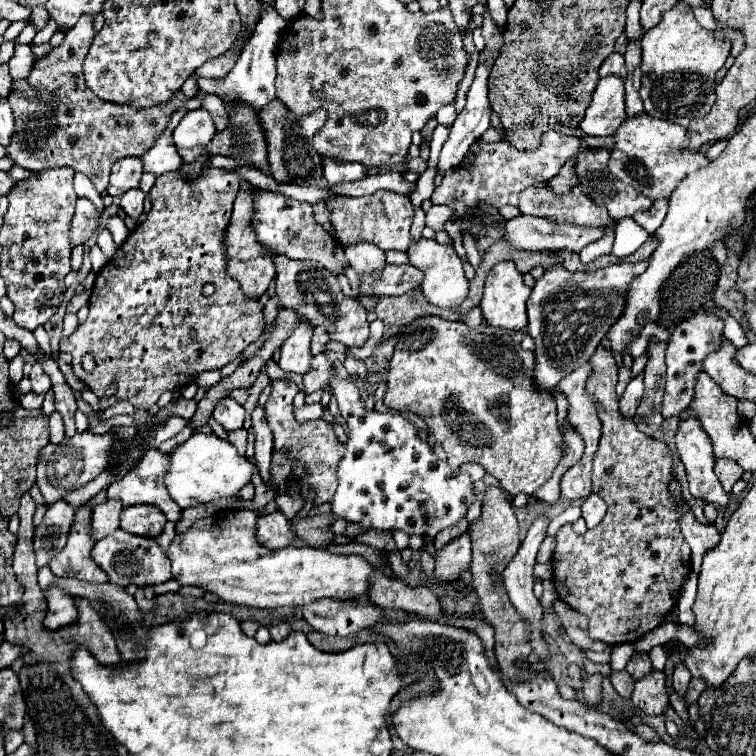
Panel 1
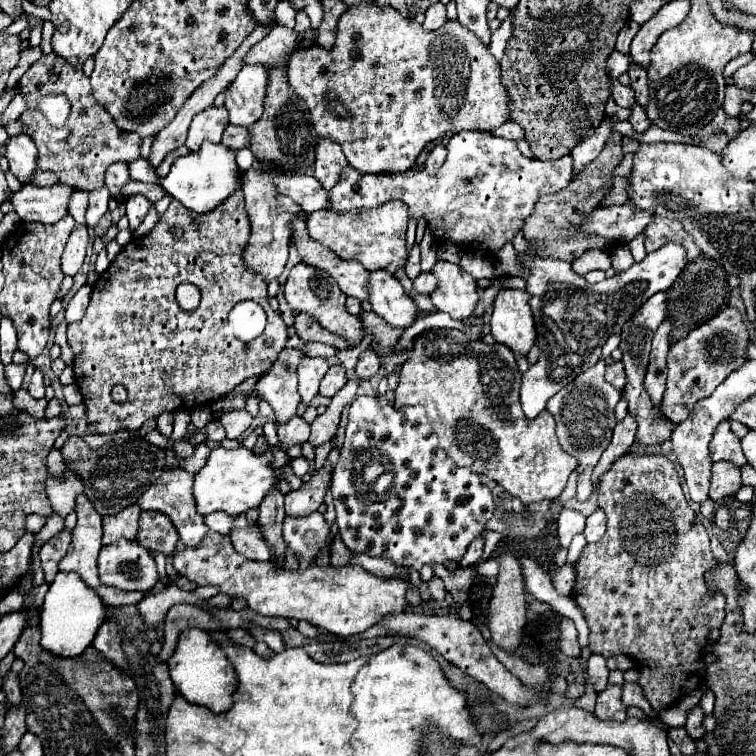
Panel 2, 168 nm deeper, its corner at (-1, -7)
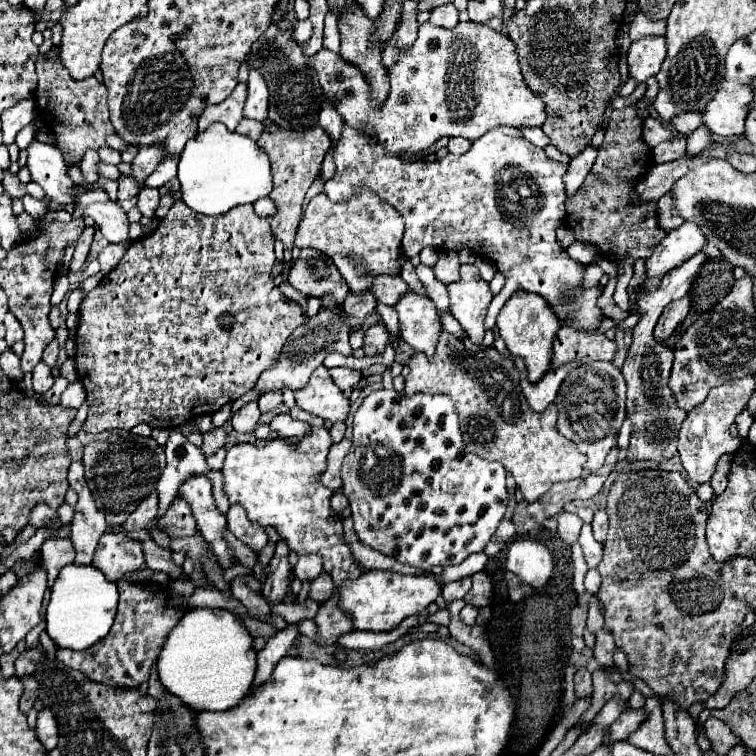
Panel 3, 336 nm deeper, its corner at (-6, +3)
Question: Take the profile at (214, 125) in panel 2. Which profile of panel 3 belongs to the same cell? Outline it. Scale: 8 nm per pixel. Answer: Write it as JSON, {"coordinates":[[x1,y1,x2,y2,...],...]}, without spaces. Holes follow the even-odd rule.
{"coordinates":[[239,83,235,87,235,91,223,101,223,103,217,103,217,105,209,105,201,119,199,119,199,131,203,131,205,127,209,127,211,123,215,121,221,121,227,125,227,129,235,131,235,127,239,125,239,121,243,119,243,105,245,105,245,99,247,99,247,83]]}

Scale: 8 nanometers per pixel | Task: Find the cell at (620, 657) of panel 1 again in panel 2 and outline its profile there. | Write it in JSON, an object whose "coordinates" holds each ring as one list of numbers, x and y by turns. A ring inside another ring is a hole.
{"coordinates":[[608,685,602,693,598,693,594,715,598,719,612,719,612,721,624,721,626,719,626,707,620,701,620,685]]}

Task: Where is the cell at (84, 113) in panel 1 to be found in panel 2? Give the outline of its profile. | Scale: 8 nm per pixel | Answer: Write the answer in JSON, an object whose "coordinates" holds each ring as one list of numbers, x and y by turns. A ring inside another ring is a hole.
{"coordinates":[[42,55,20,79,22,89,26,89,30,97,28,109,20,115,20,123,26,129,38,147,36,167,42,171,52,171,58,175,58,181,84,191,98,191,104,187,104,173,116,161,134,161,140,157,142,137,130,131,120,131,110,119,110,113,98,105,92,97,89,78,82,73,82,67,70,67,66,59,58,59,58,55],[42,93,64,93,72,105,70,117,62,129,52,129,48,121,34,109,34,99]]}

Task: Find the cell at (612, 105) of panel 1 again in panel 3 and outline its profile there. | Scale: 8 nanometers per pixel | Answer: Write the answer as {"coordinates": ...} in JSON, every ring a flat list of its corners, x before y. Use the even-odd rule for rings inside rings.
{"coordinates":[[589,145,589,147,585,147,583,153,579,153,577,157,571,159,569,169,565,173,565,193,567,195,577,193,577,189,583,185,585,175,591,171,591,167,595,163,595,157,597,157,597,149,593,149]]}

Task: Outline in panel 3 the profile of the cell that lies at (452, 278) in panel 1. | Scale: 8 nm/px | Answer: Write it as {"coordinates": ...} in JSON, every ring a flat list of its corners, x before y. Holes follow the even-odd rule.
{"coordinates":[[461,265,461,279,447,285,451,313,461,323,473,343,481,343,485,335,485,315,493,293,489,283,479,277,475,265]]}

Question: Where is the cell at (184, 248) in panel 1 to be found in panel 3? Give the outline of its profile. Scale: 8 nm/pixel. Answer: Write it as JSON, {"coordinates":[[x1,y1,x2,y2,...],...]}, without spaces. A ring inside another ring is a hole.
{"coordinates":[[175,201,167,217,161,219,159,227,149,237,141,237,135,243,131,243,119,265,111,273,107,273,101,279,101,283,81,303,79,327,75,337,77,343,75,365,77,365,79,381,83,383,89,401,89,415,83,423,83,431,101,433,109,429,133,429,139,423,146,423,153,429,155,427,175,429,187,421,193,421,199,415,213,415,223,405,233,403,235,399,251,391,255,387,255,381,259,379,259,373,267,371,279,359,287,337,299,325,303,325,303,309,297,303,287,301,283,297,271,275,273,265,275,265,275,253,273,253,271,225,267,219,261,219,253,213,253,205,237,205,235,209,219,217,203,217,203,213,199,215,193,209,187,209,183,201]]}

